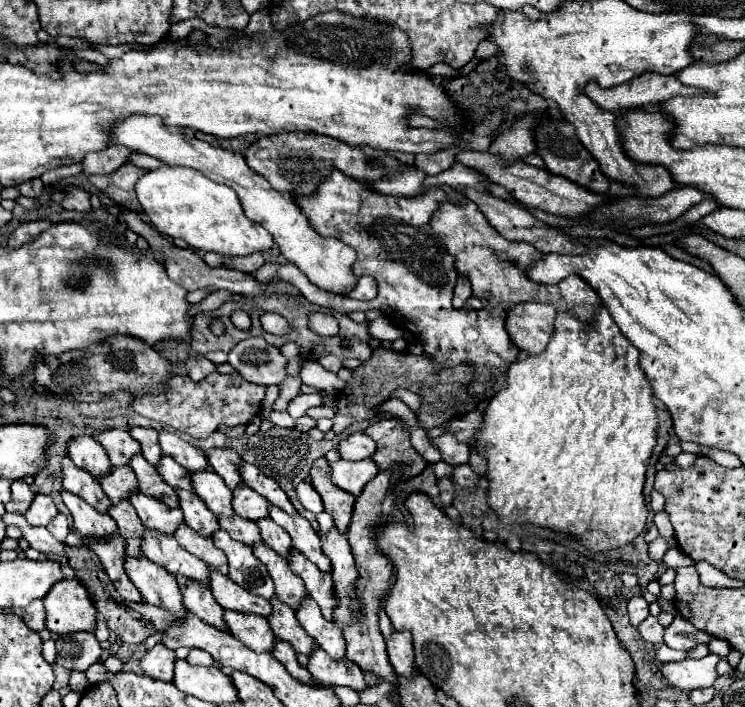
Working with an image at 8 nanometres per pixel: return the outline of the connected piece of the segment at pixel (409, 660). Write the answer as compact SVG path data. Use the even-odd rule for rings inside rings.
M394 631L390 639L386 639L386 649L390 663L398 677L412 677L414 673L414 651L412 651L412 637L408 631L398 633Z

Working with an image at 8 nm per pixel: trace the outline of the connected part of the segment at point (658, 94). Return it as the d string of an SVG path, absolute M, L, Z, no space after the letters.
M642 73L622 85L602 89L598 83L590 81L584 93L604 111L618 113L620 109L642 107L642 105L662 105L676 95L704 95L698 87L682 85L676 75Z

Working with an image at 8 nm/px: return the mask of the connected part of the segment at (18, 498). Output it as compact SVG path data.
M12 481L12 499L4 505L6 511L12 513L26 513L32 499L34 499L34 491L32 487L28 487L24 481Z

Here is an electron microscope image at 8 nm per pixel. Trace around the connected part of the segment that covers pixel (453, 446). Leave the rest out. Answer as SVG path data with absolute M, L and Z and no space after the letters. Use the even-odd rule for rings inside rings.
M440 435L440 437L432 439L432 445L440 449L442 461L446 461L448 465L464 465L464 463L468 463L470 447L464 445L464 443L456 443L456 439L452 439L452 435Z

